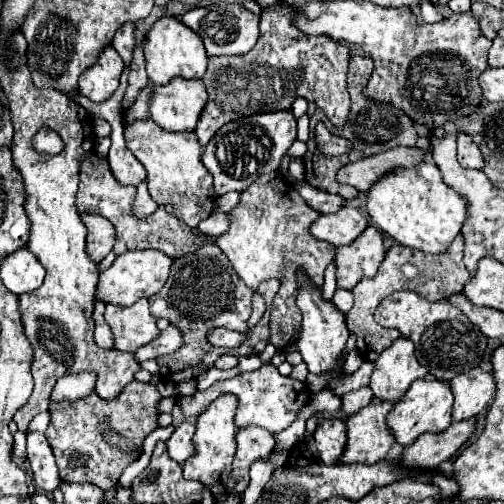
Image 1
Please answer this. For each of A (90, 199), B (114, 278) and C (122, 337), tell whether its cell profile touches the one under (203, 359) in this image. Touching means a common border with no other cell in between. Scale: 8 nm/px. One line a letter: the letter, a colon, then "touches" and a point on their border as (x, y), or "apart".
A: touches (196, 250)
B: touches (165, 281)
C: touches (150, 310)

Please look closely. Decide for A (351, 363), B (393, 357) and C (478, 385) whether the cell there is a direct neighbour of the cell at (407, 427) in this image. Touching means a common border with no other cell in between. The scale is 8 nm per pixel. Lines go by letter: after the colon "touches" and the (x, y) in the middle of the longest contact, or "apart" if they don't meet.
A: apart
B: touches (409, 387)
C: touches (453, 400)

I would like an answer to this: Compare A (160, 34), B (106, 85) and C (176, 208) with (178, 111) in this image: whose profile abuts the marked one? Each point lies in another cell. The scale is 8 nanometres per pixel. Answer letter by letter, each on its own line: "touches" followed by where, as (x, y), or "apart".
A: touches (177, 77)
B: apart
C: touches (169, 131)

